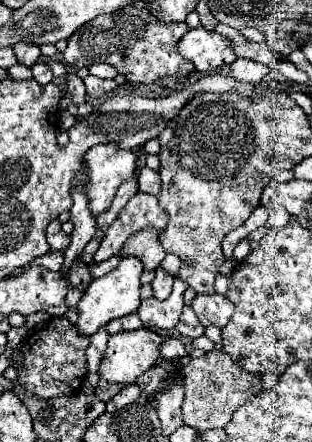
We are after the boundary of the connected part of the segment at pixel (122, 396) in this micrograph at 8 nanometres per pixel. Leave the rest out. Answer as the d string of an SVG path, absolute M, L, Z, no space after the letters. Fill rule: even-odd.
M126 384L126 386L120 388L120 392L110 402L106 402L106 410L116 412L116 410L124 408L126 404L134 402L138 398L138 394L140 394L140 388L136 384Z

